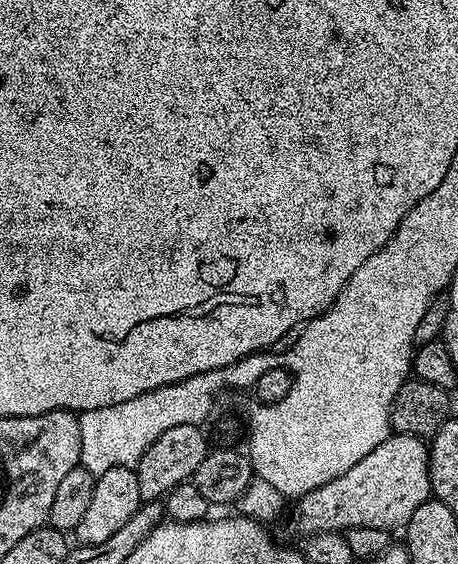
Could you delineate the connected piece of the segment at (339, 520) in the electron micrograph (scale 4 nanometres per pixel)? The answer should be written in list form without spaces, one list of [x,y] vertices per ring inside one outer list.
[[[391,434],[367,458],[355,462],[347,474],[339,474],[339,478],[300,497],[296,501],[297,524],[305,534],[345,534],[351,528],[401,530],[430,496],[429,444],[420,436]]]

